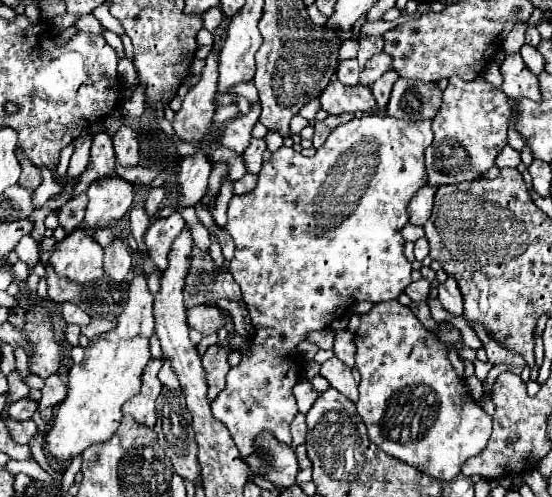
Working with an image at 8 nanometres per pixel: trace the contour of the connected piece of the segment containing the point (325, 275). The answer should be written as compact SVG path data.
M387 115L351 119L335 127L313 157L281 147L271 161L263 163L257 187L231 199L225 229L237 249L229 269L241 287L257 331L249 345L251 353L243 355L237 367L231 367L227 387L213 399L211 411L215 419L227 425L241 459L255 451L253 439L263 431L271 431L281 443L291 445L289 423L297 415L291 389L299 381L301 371L301 361L294 361L297 343L311 331L327 329L355 301L379 303L397 299L411 283L411 263L403 255L405 239L399 231L409 221L407 203L427 183L423 151L431 141L431 121L409 123Z

